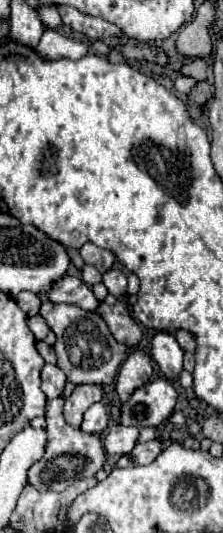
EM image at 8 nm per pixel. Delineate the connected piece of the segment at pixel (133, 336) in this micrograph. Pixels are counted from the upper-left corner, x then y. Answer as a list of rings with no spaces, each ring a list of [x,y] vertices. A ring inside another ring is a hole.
[[[102,301],[96,307],[96,313],[106,321],[106,325],[110,327],[116,341],[120,341],[120,343],[124,343],[128,347],[136,347],[138,341],[142,339],[142,331],[138,327],[138,323],[130,317],[126,303],[116,301],[114,305],[106,305]]]

